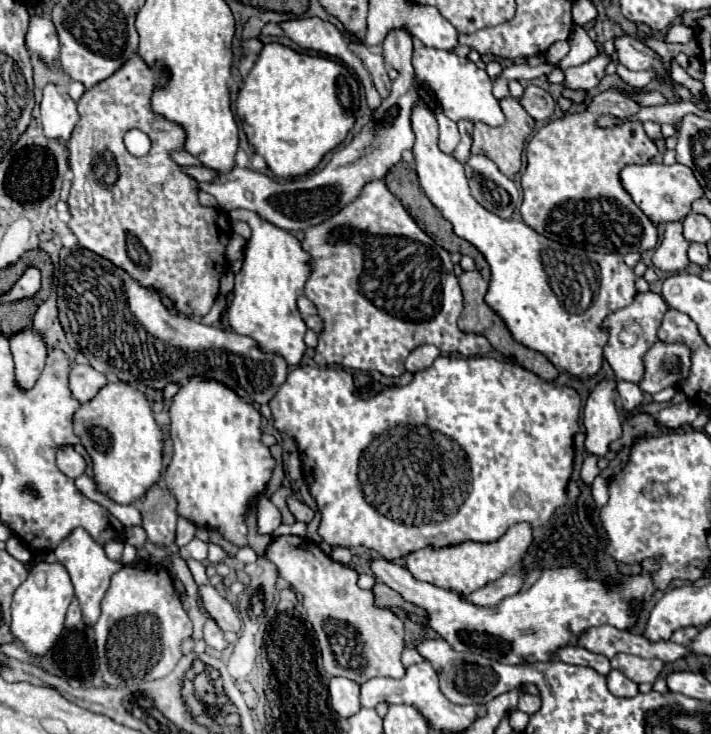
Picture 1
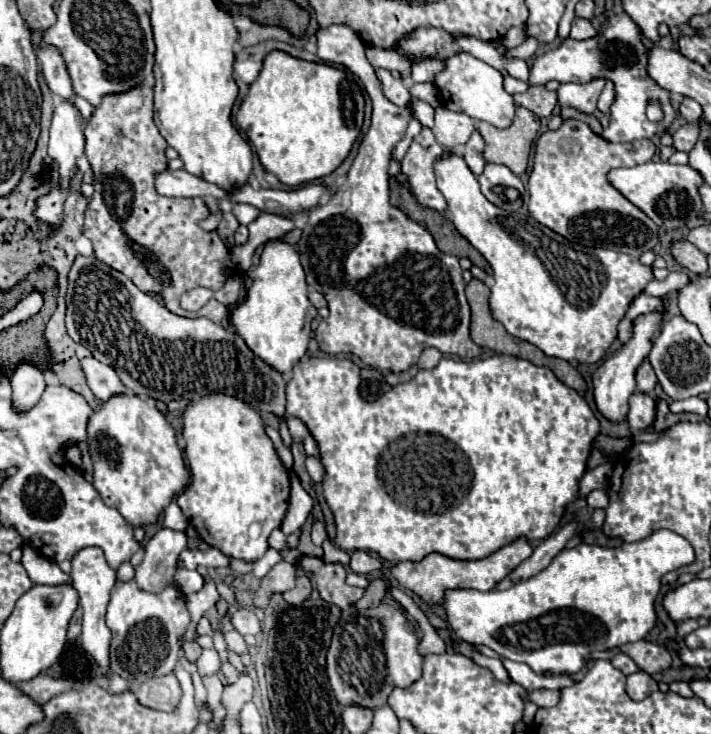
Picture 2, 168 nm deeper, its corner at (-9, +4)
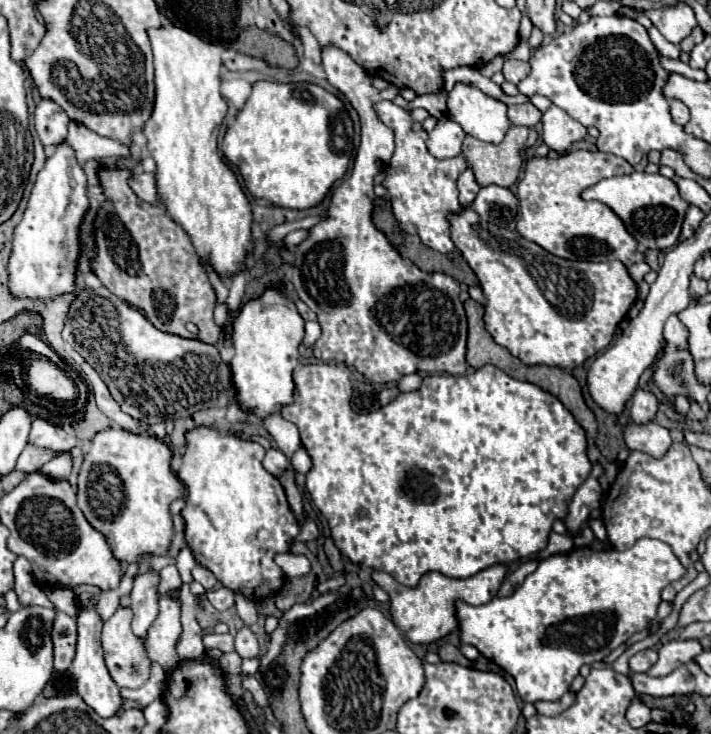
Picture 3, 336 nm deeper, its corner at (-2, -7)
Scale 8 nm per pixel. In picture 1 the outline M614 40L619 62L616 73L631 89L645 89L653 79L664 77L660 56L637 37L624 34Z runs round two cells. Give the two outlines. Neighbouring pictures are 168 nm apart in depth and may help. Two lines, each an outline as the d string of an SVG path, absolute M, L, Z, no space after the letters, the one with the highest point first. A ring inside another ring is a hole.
M627 34L617 36L614 39L617 52L618 64L625 66L631 71L643 71L654 69L656 77L663 78L665 73L662 67L662 60L651 48L639 41L637 37Z
M618 64L616 69L618 76L634 90L645 89L650 81L657 78L653 68L643 71L631 71Z

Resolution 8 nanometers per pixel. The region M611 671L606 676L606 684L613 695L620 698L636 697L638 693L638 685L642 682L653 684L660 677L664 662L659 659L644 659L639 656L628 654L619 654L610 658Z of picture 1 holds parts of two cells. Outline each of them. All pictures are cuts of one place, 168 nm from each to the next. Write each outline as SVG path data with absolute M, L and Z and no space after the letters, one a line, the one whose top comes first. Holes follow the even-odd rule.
M619 654L610 658L611 669L619 670L621 674L639 685L642 682L653 684L660 677L664 662L659 659L644 659L639 656Z
M612 669L606 676L606 684L613 695L620 698L636 697L638 685L626 678L619 670Z

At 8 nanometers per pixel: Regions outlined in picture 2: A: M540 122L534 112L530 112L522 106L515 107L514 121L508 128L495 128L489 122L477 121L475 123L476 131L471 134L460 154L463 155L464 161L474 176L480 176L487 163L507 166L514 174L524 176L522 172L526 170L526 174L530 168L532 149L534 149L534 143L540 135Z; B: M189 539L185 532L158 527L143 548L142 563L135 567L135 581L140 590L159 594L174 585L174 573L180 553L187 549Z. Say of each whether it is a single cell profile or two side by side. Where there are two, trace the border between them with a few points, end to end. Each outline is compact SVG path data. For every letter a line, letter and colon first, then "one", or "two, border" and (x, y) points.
A: two, border (476, 130), (484, 142), (482, 155), (487, 162)
B: one

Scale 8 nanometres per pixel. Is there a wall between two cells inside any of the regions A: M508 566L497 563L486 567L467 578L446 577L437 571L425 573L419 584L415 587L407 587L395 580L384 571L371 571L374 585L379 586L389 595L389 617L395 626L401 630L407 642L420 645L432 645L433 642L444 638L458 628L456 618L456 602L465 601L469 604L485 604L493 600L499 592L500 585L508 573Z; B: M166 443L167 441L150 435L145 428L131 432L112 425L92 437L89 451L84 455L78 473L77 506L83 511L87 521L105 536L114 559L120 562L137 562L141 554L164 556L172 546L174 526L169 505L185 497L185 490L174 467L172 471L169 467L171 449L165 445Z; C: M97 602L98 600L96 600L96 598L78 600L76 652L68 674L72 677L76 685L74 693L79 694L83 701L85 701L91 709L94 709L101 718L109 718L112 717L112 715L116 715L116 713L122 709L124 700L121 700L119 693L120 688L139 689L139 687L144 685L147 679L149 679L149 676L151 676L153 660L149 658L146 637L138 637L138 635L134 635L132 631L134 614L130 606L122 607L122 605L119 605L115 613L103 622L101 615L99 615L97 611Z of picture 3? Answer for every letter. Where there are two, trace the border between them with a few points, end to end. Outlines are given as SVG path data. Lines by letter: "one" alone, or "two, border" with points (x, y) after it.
A: one
B: one
C: two, border (103, 622), (100, 631), (100, 643), (104, 663), (110, 676), (120, 687)

